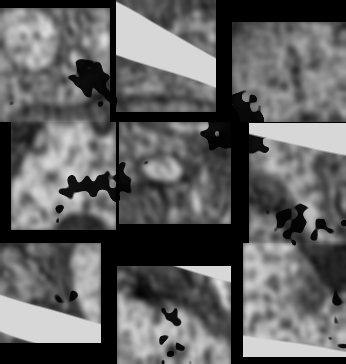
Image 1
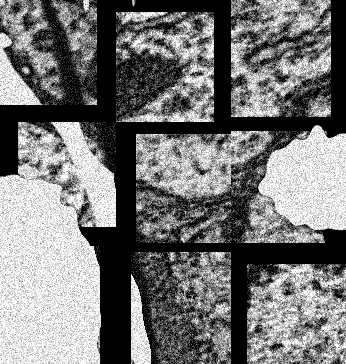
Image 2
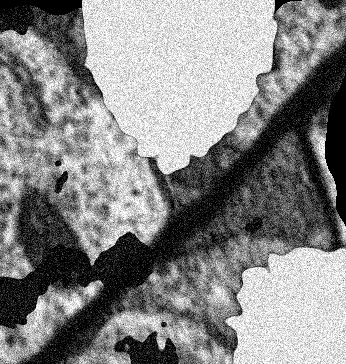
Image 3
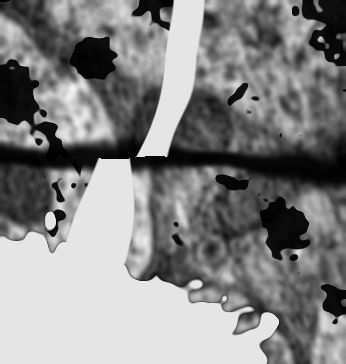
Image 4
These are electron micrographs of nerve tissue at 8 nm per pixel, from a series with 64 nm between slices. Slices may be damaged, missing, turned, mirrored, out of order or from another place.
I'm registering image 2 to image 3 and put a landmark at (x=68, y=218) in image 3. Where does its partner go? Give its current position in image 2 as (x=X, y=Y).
(x=156, y=105)

